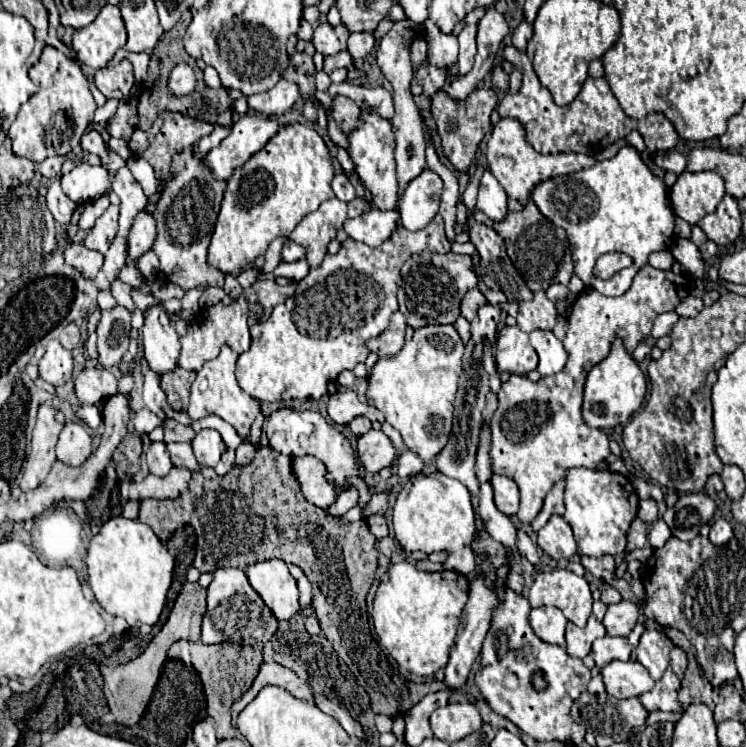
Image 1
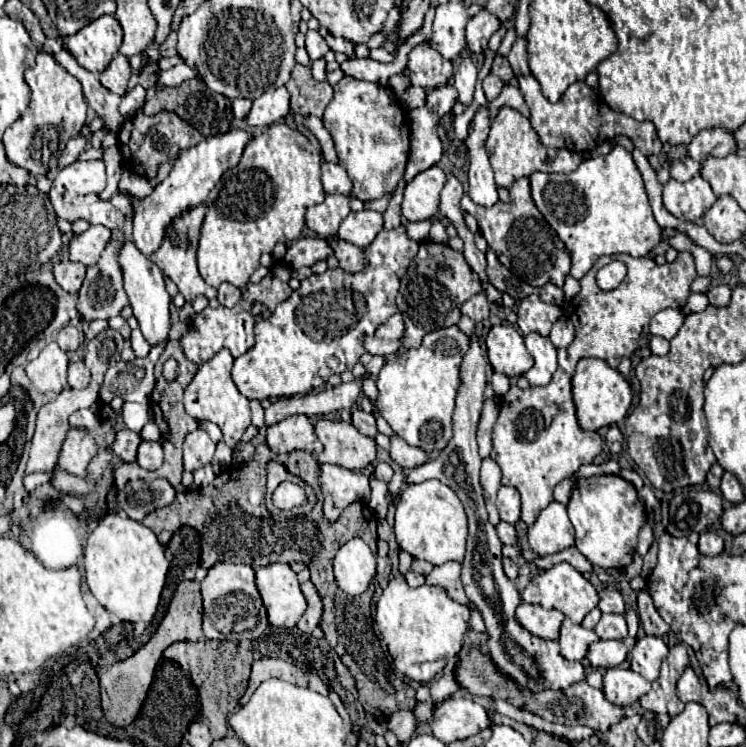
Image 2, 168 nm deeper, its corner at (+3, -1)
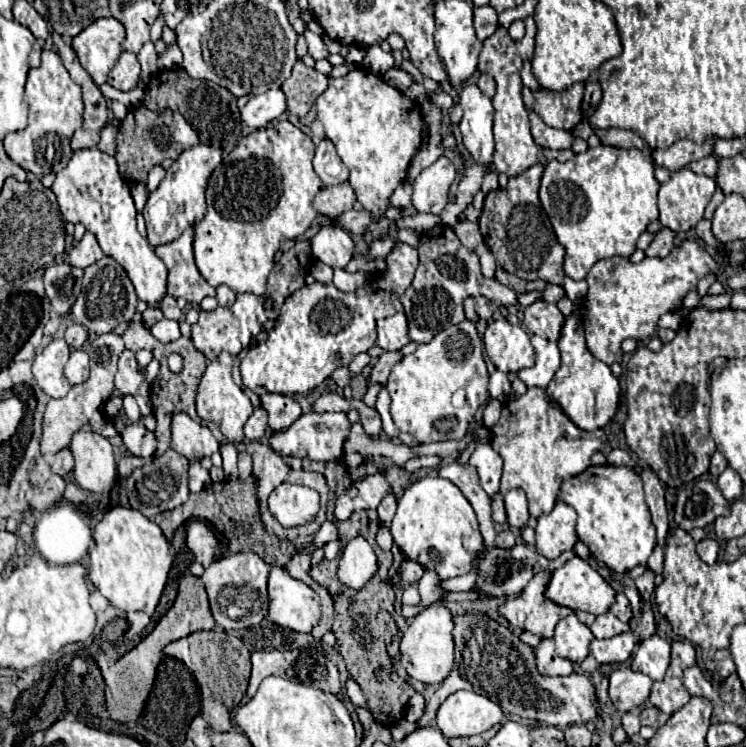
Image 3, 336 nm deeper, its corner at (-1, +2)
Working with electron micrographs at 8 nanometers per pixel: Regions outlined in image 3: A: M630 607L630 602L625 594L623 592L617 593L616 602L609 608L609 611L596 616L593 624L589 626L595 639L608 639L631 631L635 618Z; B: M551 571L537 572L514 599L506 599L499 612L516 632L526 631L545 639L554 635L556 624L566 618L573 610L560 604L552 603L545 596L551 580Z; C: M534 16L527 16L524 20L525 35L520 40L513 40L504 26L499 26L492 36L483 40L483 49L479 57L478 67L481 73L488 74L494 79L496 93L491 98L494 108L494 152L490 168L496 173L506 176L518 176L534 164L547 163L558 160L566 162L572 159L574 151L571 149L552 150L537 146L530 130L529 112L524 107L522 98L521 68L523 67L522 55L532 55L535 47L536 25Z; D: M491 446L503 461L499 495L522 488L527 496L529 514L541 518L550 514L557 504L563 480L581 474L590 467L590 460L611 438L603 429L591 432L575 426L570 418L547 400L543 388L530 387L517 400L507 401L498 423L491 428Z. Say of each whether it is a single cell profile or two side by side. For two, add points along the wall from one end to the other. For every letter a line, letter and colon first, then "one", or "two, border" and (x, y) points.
A: two, border (608, 611), (620, 620), (631, 624)
B: one
C: one
D: one

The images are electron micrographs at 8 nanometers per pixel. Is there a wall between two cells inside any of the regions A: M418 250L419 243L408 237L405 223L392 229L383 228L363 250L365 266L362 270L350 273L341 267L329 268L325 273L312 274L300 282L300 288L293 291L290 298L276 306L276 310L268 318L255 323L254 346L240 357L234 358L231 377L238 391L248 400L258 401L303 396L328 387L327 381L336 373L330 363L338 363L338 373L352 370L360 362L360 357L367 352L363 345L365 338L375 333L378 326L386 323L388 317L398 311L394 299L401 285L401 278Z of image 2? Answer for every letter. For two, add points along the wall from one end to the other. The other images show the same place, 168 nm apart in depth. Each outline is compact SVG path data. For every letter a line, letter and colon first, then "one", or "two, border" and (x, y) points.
A: one

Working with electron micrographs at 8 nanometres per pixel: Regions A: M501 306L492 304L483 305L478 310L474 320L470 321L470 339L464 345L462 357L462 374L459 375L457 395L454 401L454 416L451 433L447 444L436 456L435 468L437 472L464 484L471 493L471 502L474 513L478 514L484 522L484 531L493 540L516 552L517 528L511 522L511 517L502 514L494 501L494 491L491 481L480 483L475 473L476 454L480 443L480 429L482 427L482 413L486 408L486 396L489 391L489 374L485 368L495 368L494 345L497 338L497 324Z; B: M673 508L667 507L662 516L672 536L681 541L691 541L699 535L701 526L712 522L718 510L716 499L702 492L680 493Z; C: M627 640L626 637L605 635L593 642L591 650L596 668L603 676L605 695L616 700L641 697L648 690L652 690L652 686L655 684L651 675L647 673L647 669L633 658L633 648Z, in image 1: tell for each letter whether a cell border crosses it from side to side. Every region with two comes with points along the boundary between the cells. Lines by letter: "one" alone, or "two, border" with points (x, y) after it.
A: two, border (480, 483), (478, 498), (477, 513)
B: one
C: two, border (632, 658), (630, 657), (624, 661), (614, 659), (598, 670)

